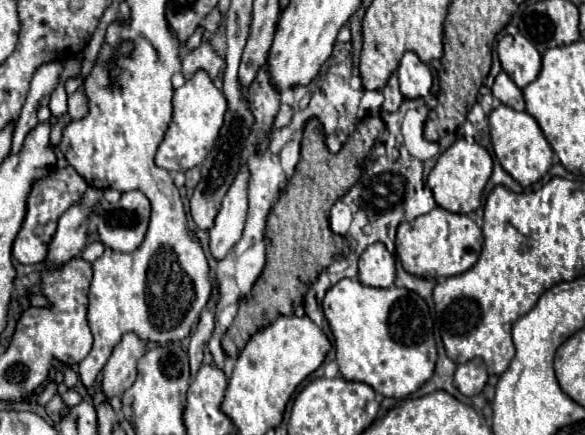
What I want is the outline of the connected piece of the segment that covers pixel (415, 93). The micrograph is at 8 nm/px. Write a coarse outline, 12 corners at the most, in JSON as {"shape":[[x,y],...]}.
{"shape":[[415,52],[397,68],[401,94],[425,98],[433,76]]}

